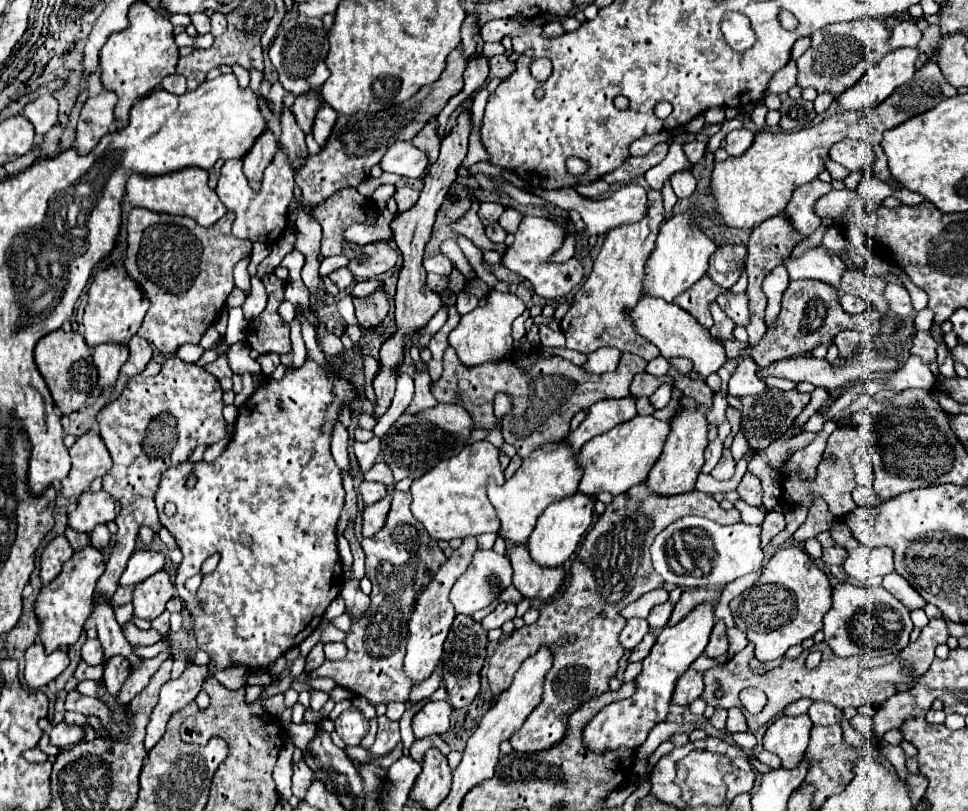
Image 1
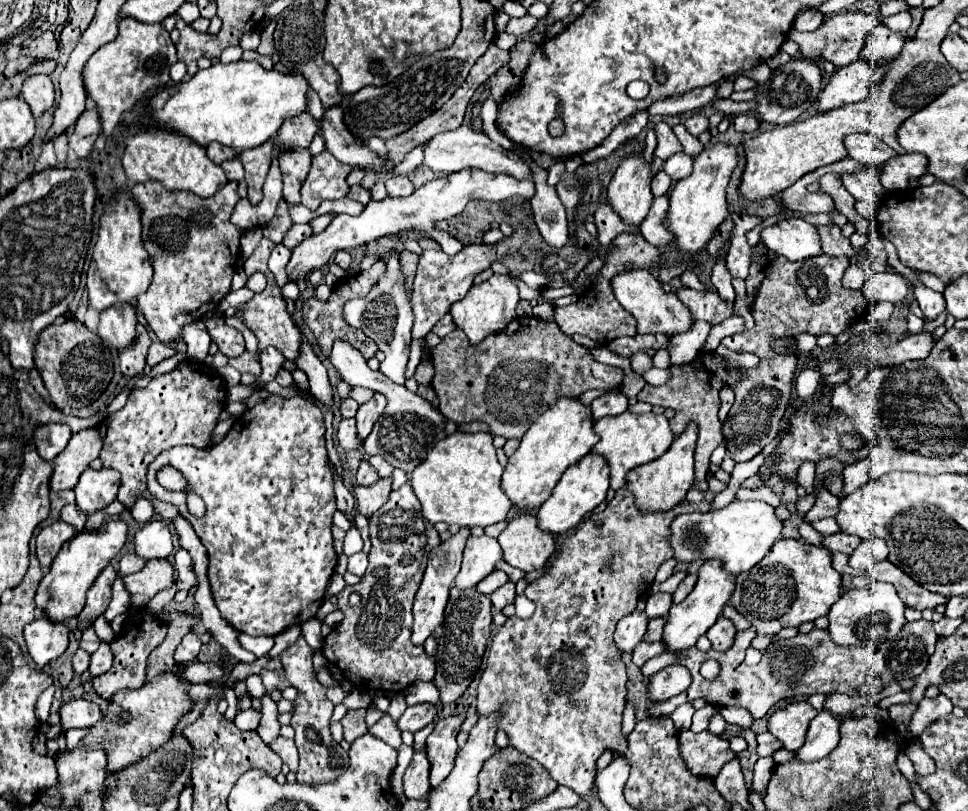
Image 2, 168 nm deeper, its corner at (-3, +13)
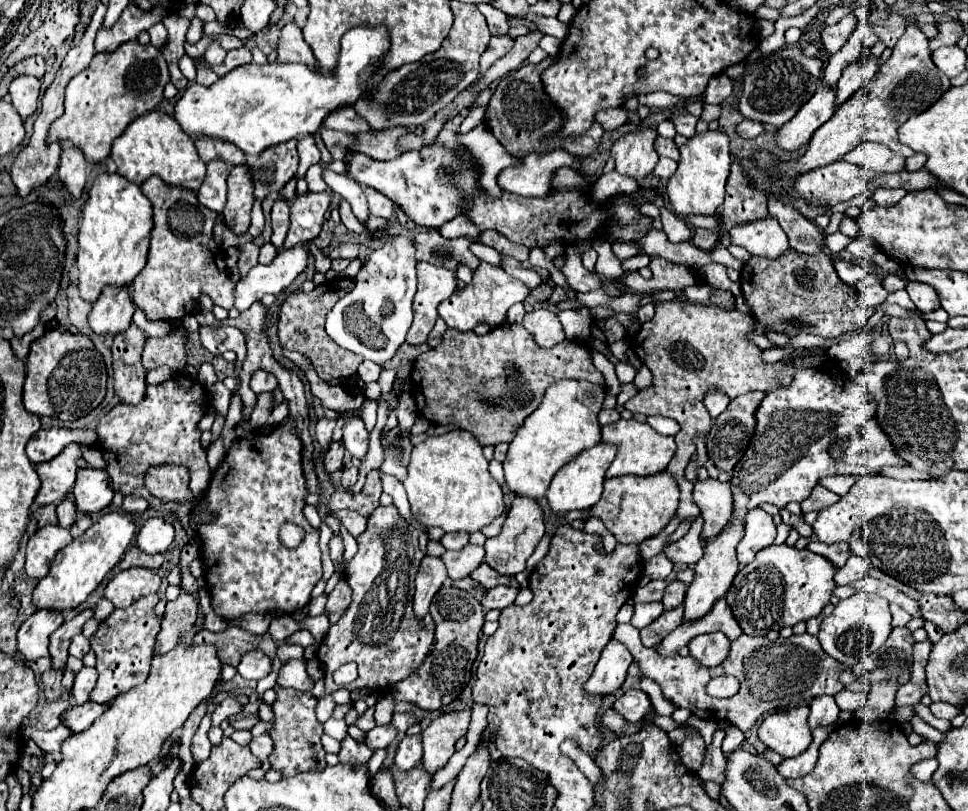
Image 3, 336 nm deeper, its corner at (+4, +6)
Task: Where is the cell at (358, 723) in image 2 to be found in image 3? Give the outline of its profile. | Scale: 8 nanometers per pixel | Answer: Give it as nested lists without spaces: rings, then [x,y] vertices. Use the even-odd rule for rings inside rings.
[[[347,735],[341,741],[341,751],[339,751],[339,761],[341,763],[367,763],[367,759],[373,755],[373,751],[369,747],[365,747],[363,743],[357,743],[351,735]]]

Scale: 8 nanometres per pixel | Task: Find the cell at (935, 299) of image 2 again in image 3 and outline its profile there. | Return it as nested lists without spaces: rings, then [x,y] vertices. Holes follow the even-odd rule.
[[[909,281],[905,289],[907,289],[911,301],[915,303],[915,307],[917,307],[921,313],[931,313],[931,311],[939,309],[939,297],[937,297],[937,291],[935,291],[933,287],[929,287],[927,283]]]

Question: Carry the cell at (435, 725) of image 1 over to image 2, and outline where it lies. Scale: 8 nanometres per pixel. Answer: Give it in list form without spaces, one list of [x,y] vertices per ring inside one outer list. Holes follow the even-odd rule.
[[[418,704],[418,706],[410,706],[404,710],[404,714],[396,720],[396,726],[400,728],[400,732],[408,730],[408,732],[418,732],[422,730],[428,722],[432,722],[436,716],[436,706],[430,704]]]

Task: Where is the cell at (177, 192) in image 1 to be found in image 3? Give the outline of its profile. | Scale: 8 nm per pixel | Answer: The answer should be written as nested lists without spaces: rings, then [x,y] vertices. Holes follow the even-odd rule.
[[[161,111],[145,113],[137,121],[129,123],[123,135],[113,141],[111,159],[117,165],[117,173],[137,185],[143,185],[145,179],[157,175],[169,185],[197,191],[197,187],[201,187],[201,179],[207,175],[207,165],[199,159],[193,139],[183,133],[171,115]]]

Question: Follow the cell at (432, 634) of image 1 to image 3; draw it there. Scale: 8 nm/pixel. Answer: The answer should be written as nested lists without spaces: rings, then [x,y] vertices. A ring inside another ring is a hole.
[[[425,557],[421,561],[415,579],[415,597],[413,597],[413,611],[419,621],[429,613],[431,599],[447,579],[449,575],[445,571],[445,563],[441,563],[441,557]]]

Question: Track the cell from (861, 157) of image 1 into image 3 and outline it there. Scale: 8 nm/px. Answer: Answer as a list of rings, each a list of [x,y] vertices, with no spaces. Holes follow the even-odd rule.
[[[865,141],[861,145],[857,145],[853,151],[849,151],[845,157],[845,161],[855,163],[863,169],[869,171],[881,171],[881,173],[897,173],[905,169],[905,159],[893,151],[889,151],[885,145],[881,143],[873,143],[873,141]]]

